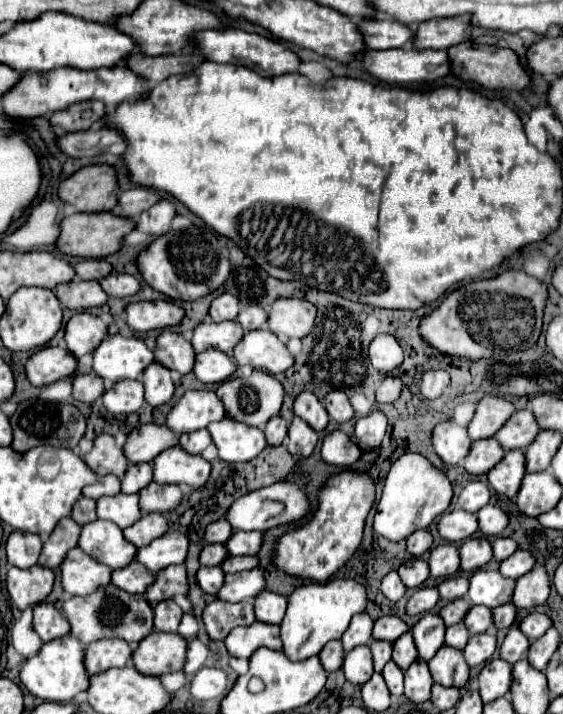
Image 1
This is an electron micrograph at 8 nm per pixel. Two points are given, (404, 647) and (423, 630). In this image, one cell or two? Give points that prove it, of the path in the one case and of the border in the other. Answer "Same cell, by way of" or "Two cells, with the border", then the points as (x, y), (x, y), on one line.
Two cells, with the border (411, 631), (412, 635), (414, 636), (416, 647), (418, 648), (419, 660)

